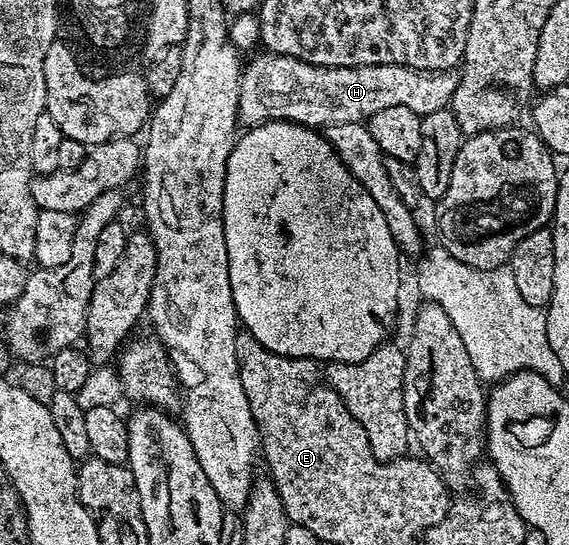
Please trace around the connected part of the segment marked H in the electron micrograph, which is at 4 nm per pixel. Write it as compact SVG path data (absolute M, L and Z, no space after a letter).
M261 52L258 58L248 59L241 71L237 117L242 127L260 126L263 122L280 120L297 122L300 126L324 128L331 124L368 123L375 112L383 108L411 108L422 116L439 112L450 105L456 90L458 75L448 70L416 70L410 66L379 64L378 66L316 66L298 58Z

